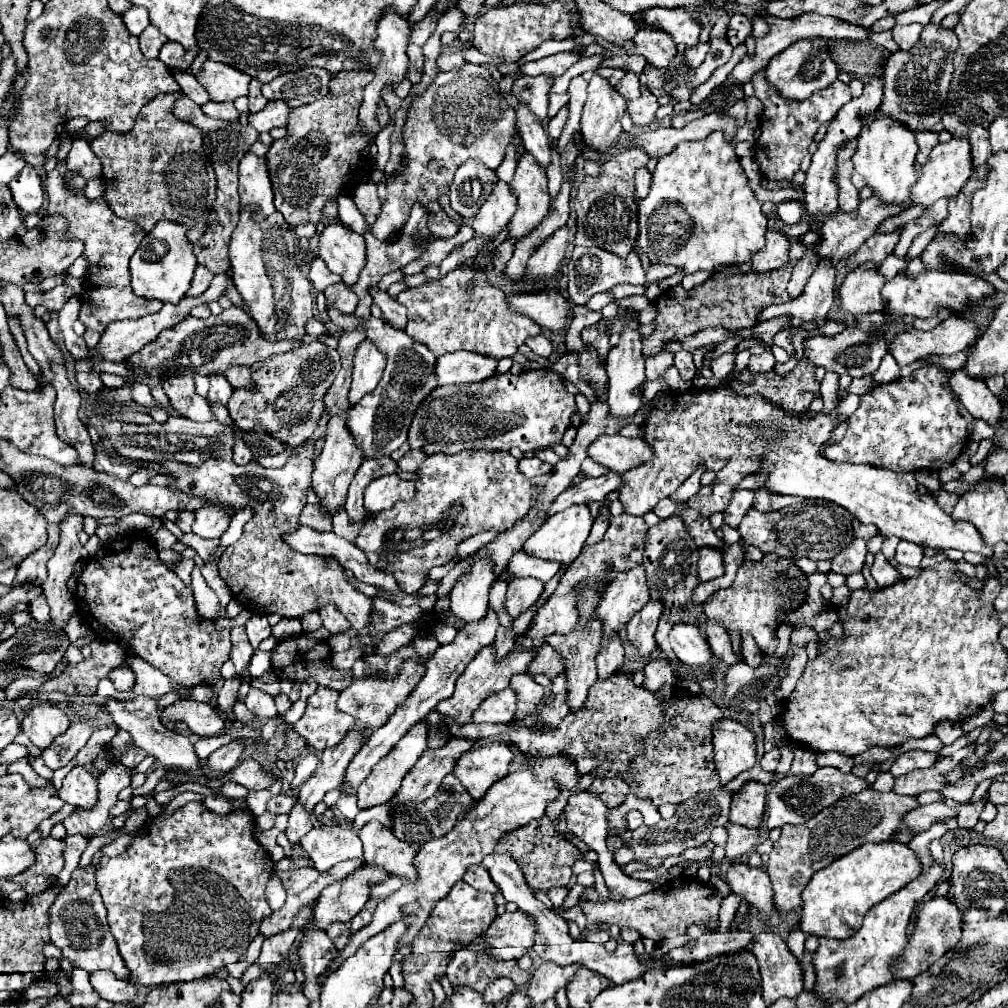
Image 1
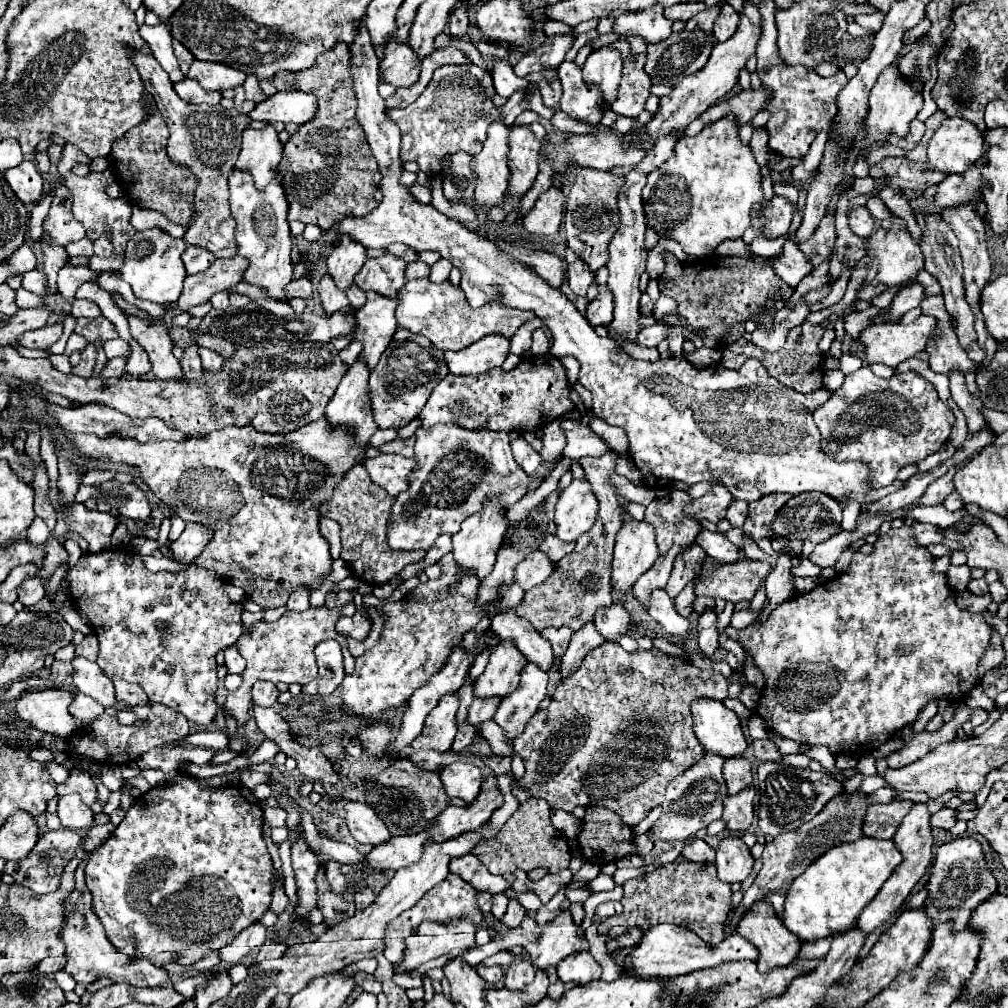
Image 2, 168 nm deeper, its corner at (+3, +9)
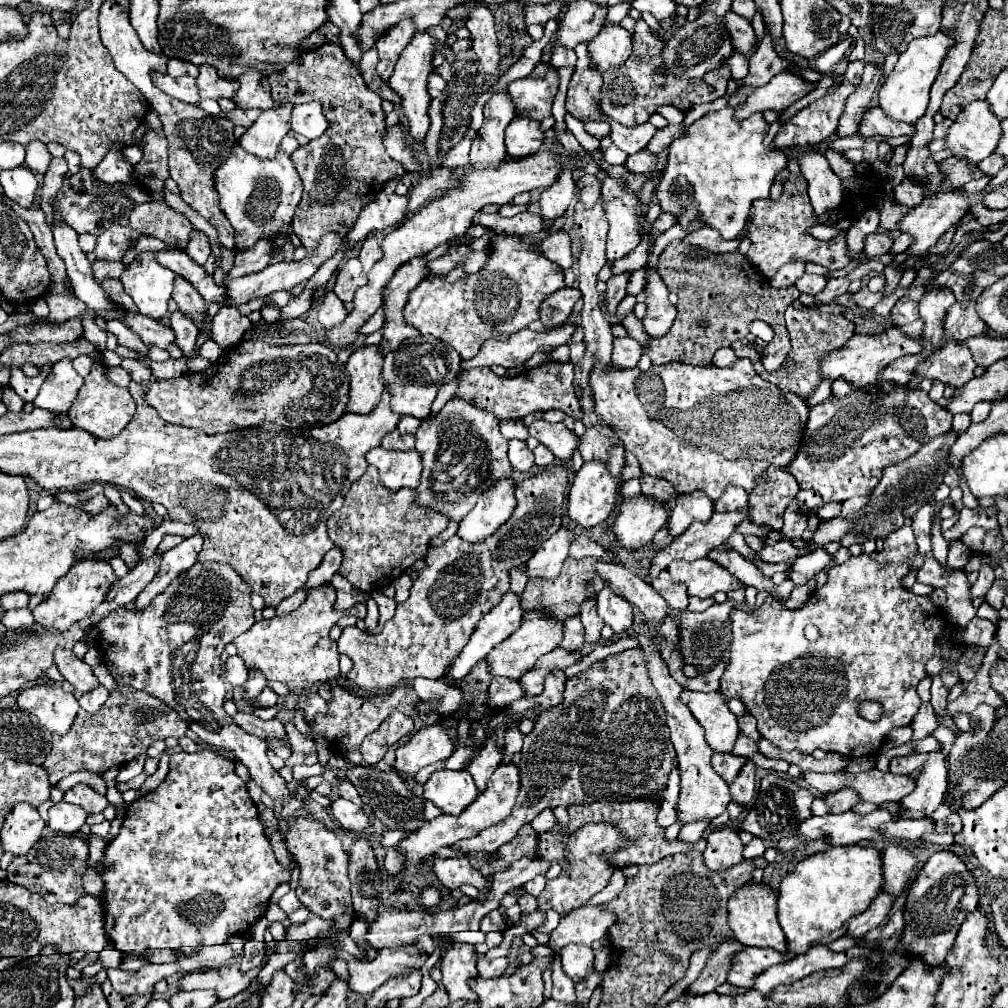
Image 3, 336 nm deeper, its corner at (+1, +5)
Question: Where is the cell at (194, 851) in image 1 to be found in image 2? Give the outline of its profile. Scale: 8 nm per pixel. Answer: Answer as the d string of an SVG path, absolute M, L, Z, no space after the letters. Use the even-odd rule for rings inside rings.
M187 775L177 777L175 781L169 781L161 787L151 789L149 793L137 797L135 803L131 805L131 809L125 813L125 819L111 833L111 837L103 845L93 849L89 865L85 867L87 887L93 893L93 909L99 917L99 921L103 923L105 933L107 933L109 941L115 945L115 949L119 949L121 953L131 955L131 957L145 957L157 967L163 967L167 963L191 965L191 963L197 963L199 959L203 959L203 955L207 955L209 951L219 951L219 949L227 947L239 935L239 931L243 931L247 925L259 921L265 915L265 911L269 909L271 893L273 893L273 887L271 887L273 861L271 861L271 855L269 855L265 839L263 839L263 811L259 805L261 805L259 799L251 793L251 789L247 789L243 785L223 787L223 789L201 789L195 783L195 779L191 779Z

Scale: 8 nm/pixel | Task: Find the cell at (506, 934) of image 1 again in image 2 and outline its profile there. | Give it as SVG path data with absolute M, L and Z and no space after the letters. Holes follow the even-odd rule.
M465 919L451 921L451 923L435 923L435 921L423 921L415 935L407 937L407 949L405 959L393 969L397 973L417 969L421 963L429 959L437 959L441 955L447 955L453 949L479 949L477 945L477 931L487 929L487 921L473 925Z

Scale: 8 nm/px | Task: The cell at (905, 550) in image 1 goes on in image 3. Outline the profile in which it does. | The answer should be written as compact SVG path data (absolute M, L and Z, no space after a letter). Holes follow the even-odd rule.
M963 507L961 513L959 513L959 519L955 523L955 527L949 529L949 531L943 531L943 535L951 543L951 541L963 537L963 533L969 527L983 527L987 531L999 531L995 507L975 507L975 509Z

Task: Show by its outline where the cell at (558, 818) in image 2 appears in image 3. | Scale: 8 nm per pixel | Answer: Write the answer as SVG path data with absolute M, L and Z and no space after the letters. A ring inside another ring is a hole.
M545 809L543 813L539 813L533 821L531 821L531 827L537 831L537 833L545 833L549 829L553 829L553 825L557 823L555 815L551 813L551 809Z

